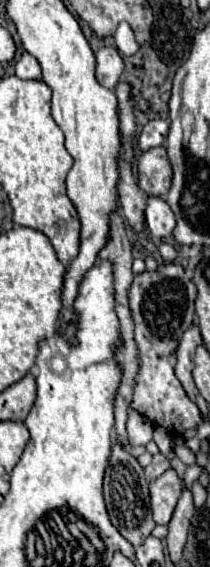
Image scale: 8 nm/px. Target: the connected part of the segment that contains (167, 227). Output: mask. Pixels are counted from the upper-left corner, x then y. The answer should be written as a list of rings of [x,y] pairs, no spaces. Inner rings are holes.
[[[149,195],[147,197],[147,209],[145,209],[145,221],[147,229],[153,237],[165,239],[175,229],[175,215],[165,199]]]

